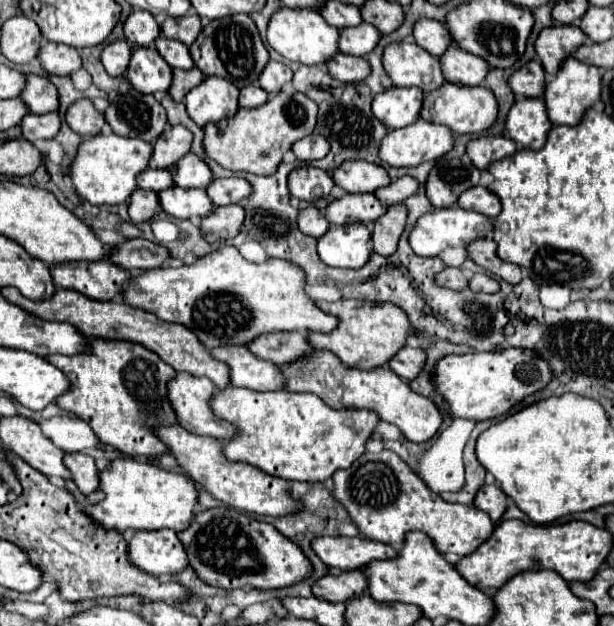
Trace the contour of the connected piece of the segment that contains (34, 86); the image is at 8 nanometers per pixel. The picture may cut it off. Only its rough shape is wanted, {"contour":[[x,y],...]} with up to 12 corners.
{"contour":[[27,75],[21,97],[31,113],[59,111],[59,91],[47,77]]}

